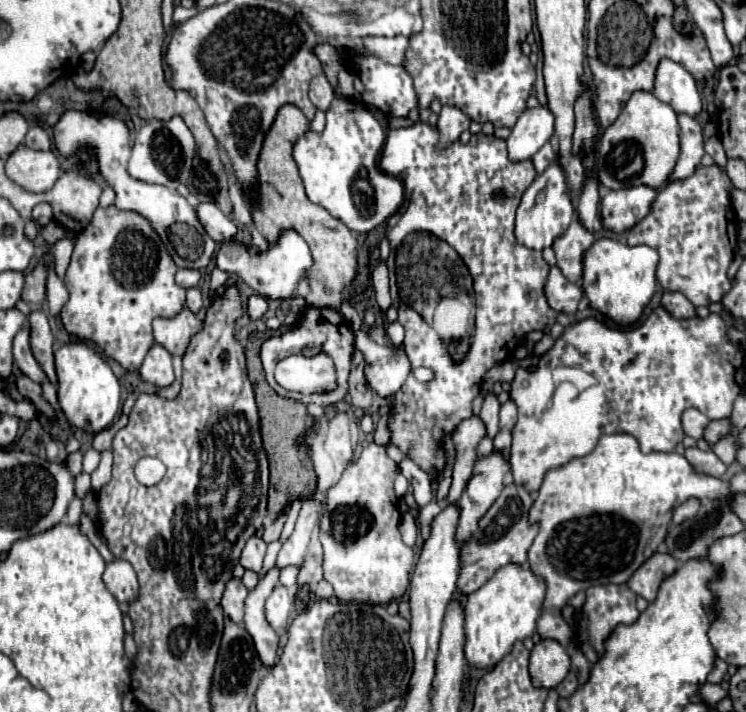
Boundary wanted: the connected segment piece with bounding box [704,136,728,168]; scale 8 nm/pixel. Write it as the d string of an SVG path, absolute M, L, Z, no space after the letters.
M719 137L708 139L704 144L704 149L713 157L714 163L725 168L728 158Z

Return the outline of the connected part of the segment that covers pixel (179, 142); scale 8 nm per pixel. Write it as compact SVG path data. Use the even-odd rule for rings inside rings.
M172 117L170 121L150 121L146 123L132 145L132 155L128 161L130 177L144 181L144 183L158 183L168 189L176 189L178 185L186 183L192 171L192 157L194 157L194 137L186 123L180 117Z

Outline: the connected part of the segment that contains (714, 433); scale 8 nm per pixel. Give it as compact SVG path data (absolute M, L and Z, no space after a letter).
M722 419L722 421L712 421L712 423L706 427L706 431L704 431L702 437L704 437L710 445L714 445L714 443L718 443L728 431L730 431L730 423L728 423L726 419Z

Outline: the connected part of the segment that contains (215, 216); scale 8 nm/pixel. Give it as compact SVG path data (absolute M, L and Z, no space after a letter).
M200 203L196 207L198 219L204 225L206 233L216 241L216 243L230 243L236 237L236 223L224 215L214 203Z

